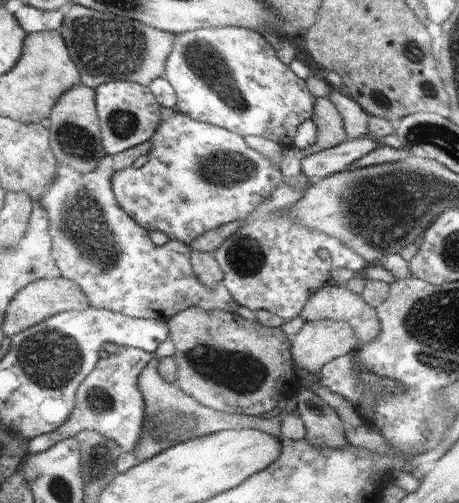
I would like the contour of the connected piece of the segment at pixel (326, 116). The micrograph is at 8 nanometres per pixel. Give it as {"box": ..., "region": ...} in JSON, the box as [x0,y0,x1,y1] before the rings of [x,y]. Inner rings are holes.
{"box":[302,98,347,157],"region":[[[317,98],[312,118],[316,125],[316,142],[307,149],[302,149],[304,157],[334,148],[347,140],[343,128],[343,118],[336,112],[335,106],[328,99]]]}

